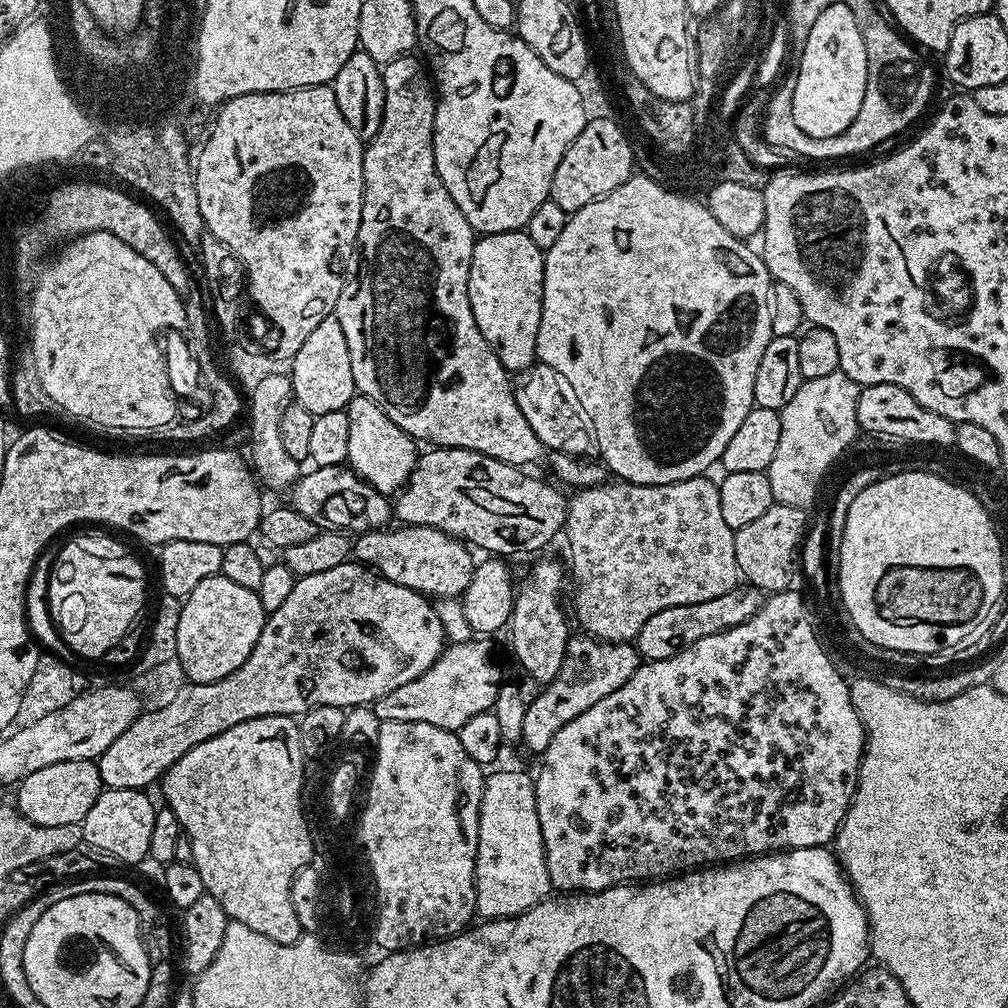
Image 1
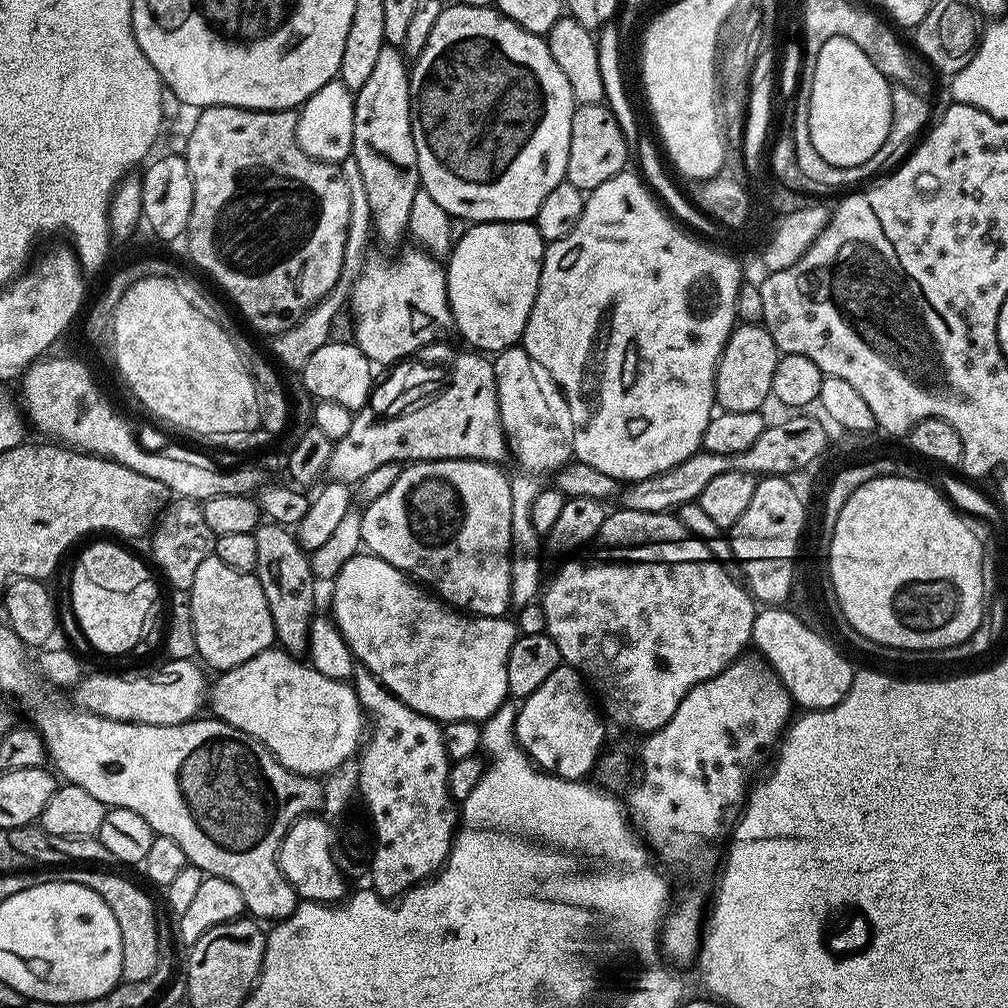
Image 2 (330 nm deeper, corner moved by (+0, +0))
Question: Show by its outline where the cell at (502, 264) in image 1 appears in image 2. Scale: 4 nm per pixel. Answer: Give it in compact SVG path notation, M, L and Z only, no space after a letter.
M493 220L476 222L464 237L455 241L446 260L448 305L452 307L455 331L464 335L465 345L484 354L499 354L505 348L521 343L524 327L538 294L544 265L546 242L538 234L535 223L526 220Z

